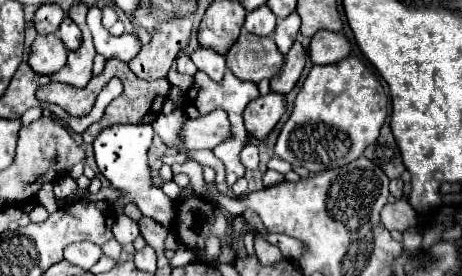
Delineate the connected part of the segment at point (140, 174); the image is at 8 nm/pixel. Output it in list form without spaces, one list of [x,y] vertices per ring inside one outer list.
[[[113,125],[109,129],[103,129],[95,139],[93,143],[95,159],[105,179],[121,193],[121,197],[115,201],[117,207],[125,207],[133,203],[143,215],[159,221],[169,231],[173,231],[175,205],[159,187],[151,183],[151,169],[147,163],[147,149],[151,145],[151,139],[153,139],[151,125]]]

